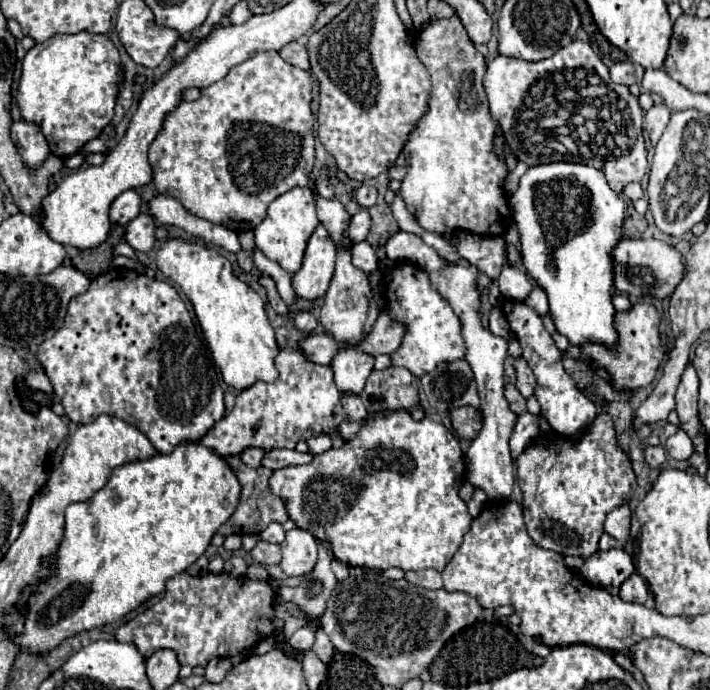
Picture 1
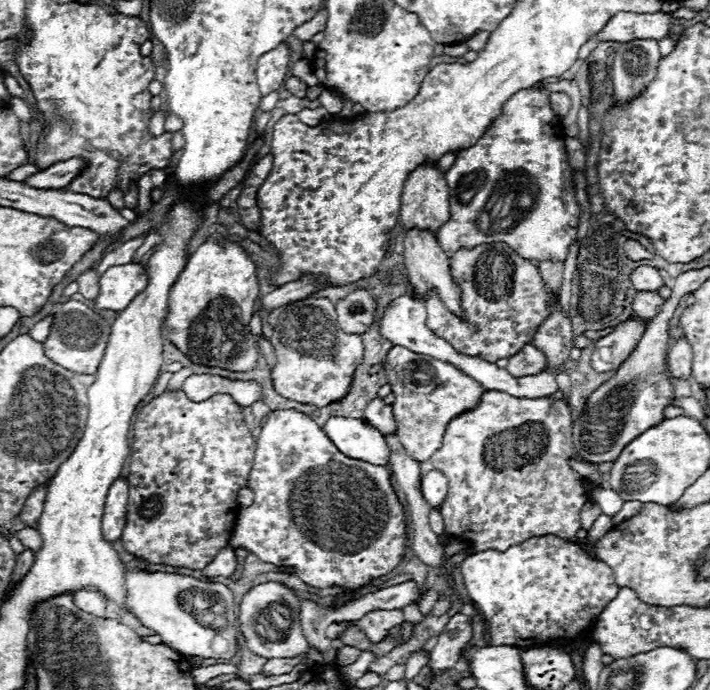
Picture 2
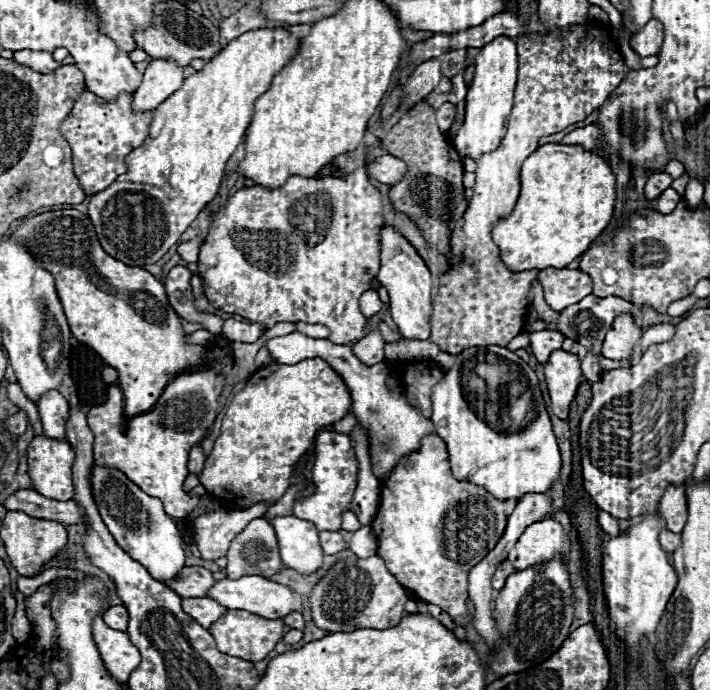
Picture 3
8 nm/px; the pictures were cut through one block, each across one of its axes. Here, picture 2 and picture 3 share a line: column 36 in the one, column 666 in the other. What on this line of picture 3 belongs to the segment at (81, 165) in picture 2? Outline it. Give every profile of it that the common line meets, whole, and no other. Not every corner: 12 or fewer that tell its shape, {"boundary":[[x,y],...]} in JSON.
{"boundary":[[666,172],[650,176],[644,188],[648,200],[670,188],[672,176]]}

